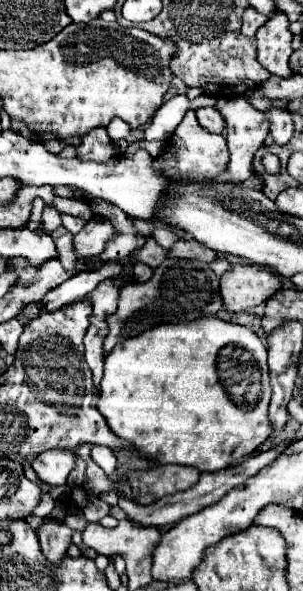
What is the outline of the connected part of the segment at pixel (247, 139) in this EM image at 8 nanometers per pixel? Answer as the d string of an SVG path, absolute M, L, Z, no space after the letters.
M240 96L238 98L220 98L216 108L220 110L220 114L226 120L226 140L228 140L228 150L230 150L230 164L228 164L226 176L232 182L244 182L244 180L248 180L254 174L252 160L254 160L256 150L264 144L266 136L270 134L270 122L268 122L268 118L262 112L254 110Z

